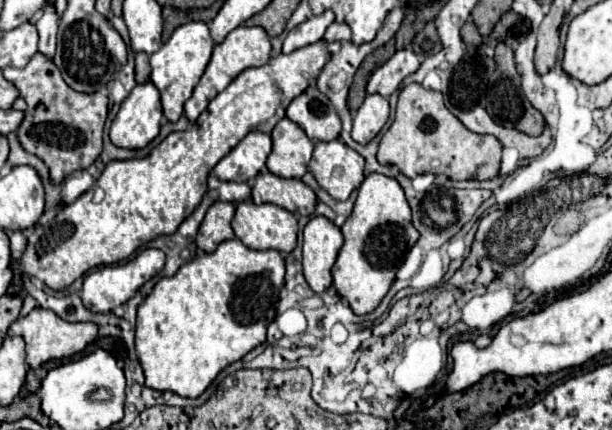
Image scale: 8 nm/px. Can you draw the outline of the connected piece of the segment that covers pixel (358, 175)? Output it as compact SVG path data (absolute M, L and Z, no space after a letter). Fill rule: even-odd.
M334 139L314 147L308 171L334 199L346 201L364 181L364 159L340 139Z

